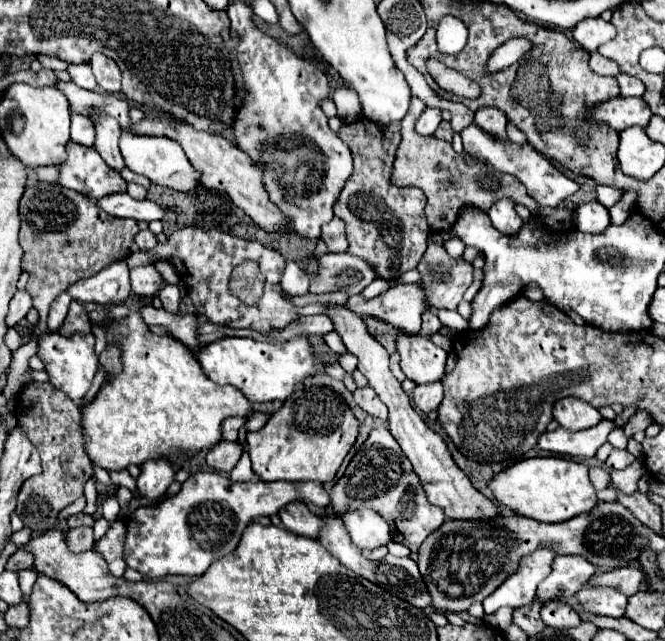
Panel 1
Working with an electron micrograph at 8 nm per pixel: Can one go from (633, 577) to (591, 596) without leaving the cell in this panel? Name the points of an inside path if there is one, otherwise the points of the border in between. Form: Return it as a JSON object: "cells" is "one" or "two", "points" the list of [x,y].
{"cells":"two","points":[[587,584],[589,584],[589,586],[592,587],[616,588],[620,593],[626,595],[627,598]]}

